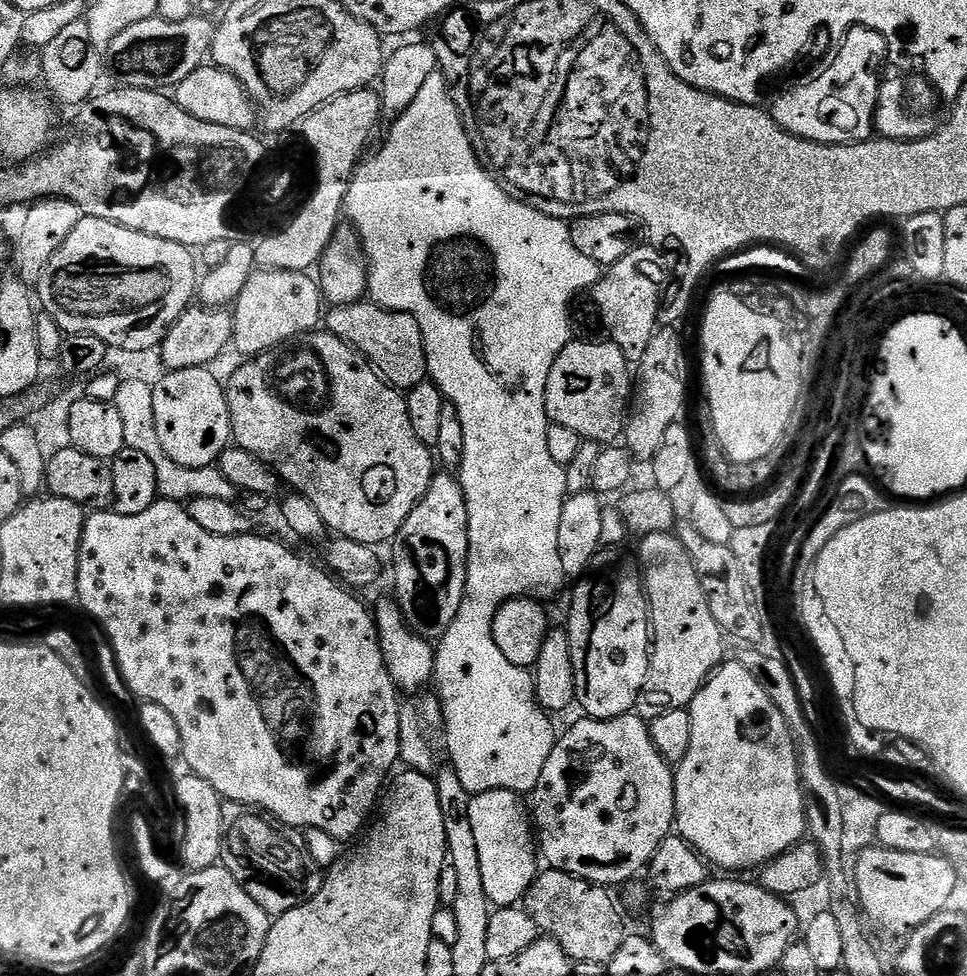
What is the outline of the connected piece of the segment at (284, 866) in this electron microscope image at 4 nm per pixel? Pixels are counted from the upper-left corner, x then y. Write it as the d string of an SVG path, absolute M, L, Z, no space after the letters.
M230 800L222 806L222 850L220 855L223 867L227 868L230 874L234 874L234 878L246 890L246 894L250 894L250 898L254 898L254 902L258 902L258 906L262 906L262 910L266 910L269 917L281 916L302 906L310 898L314 898L314 894L318 894L318 890L322 886L325 873L322 868L320 872L319 866L316 865L316 860L312 857L304 836L305 833L301 829L292 828L289 824L284 824L281 820L276 819L275 816L260 811L259 808L251 808L249 804L239 804Z

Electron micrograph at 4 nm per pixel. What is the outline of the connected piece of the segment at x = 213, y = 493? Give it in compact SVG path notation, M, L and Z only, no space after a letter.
M120 381L115 398L116 409L122 417L122 434L124 446L130 450L138 450L146 454L150 462L154 462L154 474L158 478L158 493L163 499L187 502L194 498L222 498L235 501L238 490L226 478L222 478L219 467L191 468L178 466L174 458L162 450L162 442L158 439L158 426L154 426L154 394L153 387L143 382Z

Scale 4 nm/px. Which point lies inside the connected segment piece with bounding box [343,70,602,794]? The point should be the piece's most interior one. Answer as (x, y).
(490, 280)

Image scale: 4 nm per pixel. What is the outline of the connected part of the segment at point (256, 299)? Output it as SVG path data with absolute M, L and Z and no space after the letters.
M268 269L253 272L242 294L238 294L231 309L233 334L231 343L246 358L260 356L293 340L303 332L313 331L321 323L322 297L320 285L307 271Z

